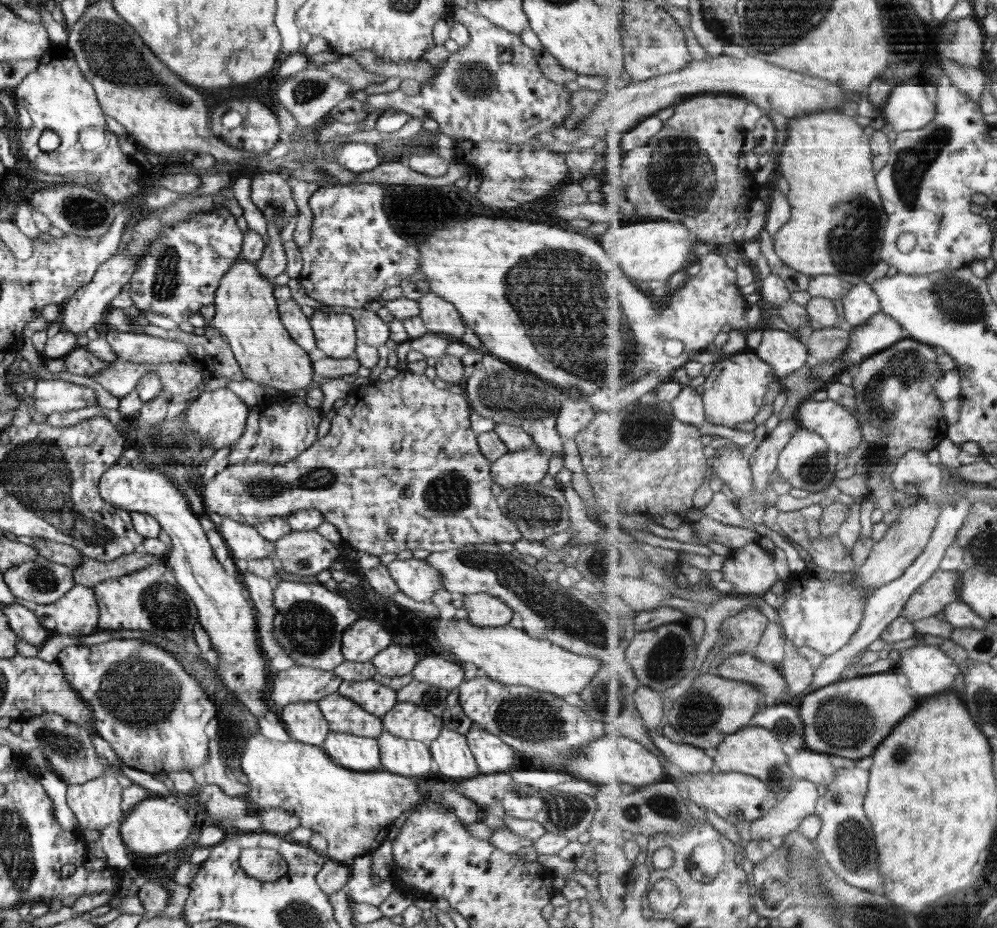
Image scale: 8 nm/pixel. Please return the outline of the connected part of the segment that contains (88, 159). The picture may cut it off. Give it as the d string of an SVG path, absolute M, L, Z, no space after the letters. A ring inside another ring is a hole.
M54 44L49 46L45 54L39 58L40 64L30 72L12 92L15 103L22 105L29 112L32 126L23 131L20 150L26 163L35 164L34 168L50 176L68 176L80 172L92 176L91 180L81 181L84 185L95 189L112 202L118 204L137 195L144 187L142 166L136 166L134 160L122 153L121 140L109 129L105 121L105 113L96 100L96 94L88 80L85 80L78 67L76 58L66 45ZM44 130L53 130L60 137L60 144L54 152L42 152L38 147L38 138Z

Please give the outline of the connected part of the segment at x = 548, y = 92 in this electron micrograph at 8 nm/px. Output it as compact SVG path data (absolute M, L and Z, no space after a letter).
M456 8L456 12L457 20L468 26L470 43L466 47L460 47L457 54L450 54L440 67L434 67L434 77L422 83L418 96L407 96L399 90L369 96L364 100L368 114L374 110L385 113L393 108L421 120L436 120L439 124L438 133L448 136L464 137L464 140L474 142L504 141L521 146L527 146L527 141L537 138L541 132L552 132L556 127L562 126L563 120L570 114L572 93L565 89L562 83L554 83L544 77L536 61L536 52L525 46L518 35L494 26L484 17L466 9Z

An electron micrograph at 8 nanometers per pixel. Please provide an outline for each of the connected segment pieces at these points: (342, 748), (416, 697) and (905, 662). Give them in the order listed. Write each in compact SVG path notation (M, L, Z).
M329 731L321 747L336 764L351 771L368 772L380 769L377 739Z
M411 681L397 691L397 702L408 701L422 709L432 711L440 717L444 709L444 699L447 692L430 683Z
M919 644L902 651L902 659L895 668L907 674L912 690L922 697L930 697L951 690L960 674L965 674L961 664L940 646Z

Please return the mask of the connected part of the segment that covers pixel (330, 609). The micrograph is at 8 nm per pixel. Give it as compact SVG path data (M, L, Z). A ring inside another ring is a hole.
M279 579L273 589L273 603L276 610L274 636L296 665L333 671L345 661L341 652L343 633L347 626L361 618L345 597L320 583L304 584Z

